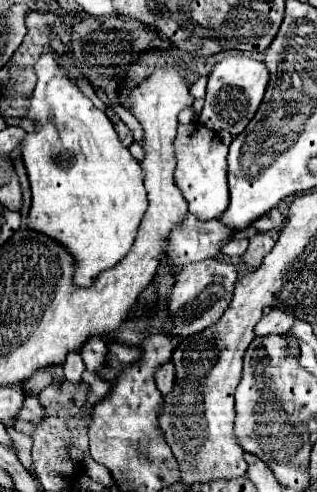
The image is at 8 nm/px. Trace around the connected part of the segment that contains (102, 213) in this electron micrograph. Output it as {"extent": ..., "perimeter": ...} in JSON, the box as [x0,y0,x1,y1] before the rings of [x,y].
{"extent":[22,53,148,287],"perimeter":[[[54,53],[42,55],[34,71],[38,75],[38,83],[32,95],[28,119],[36,123],[36,133],[28,133],[22,141],[22,159],[32,187],[32,207],[26,225],[66,245],[76,263],[74,285],[90,287],[102,271],[112,269],[134,245],[140,221],[148,209],[144,173],[140,163],[132,159],[130,151],[120,143],[106,113],[96,109],[94,103],[62,73],[56,65]]]}

